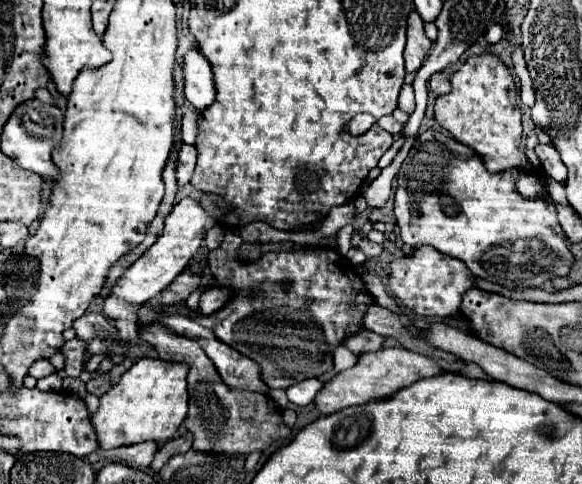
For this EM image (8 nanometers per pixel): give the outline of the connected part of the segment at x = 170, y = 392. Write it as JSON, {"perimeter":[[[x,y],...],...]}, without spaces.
{"perimeter":[[[153,357],[139,359],[121,375],[119,383],[99,399],[99,409],[91,417],[99,445],[113,449],[143,441],[169,441],[187,415],[187,399],[187,363]]]}

